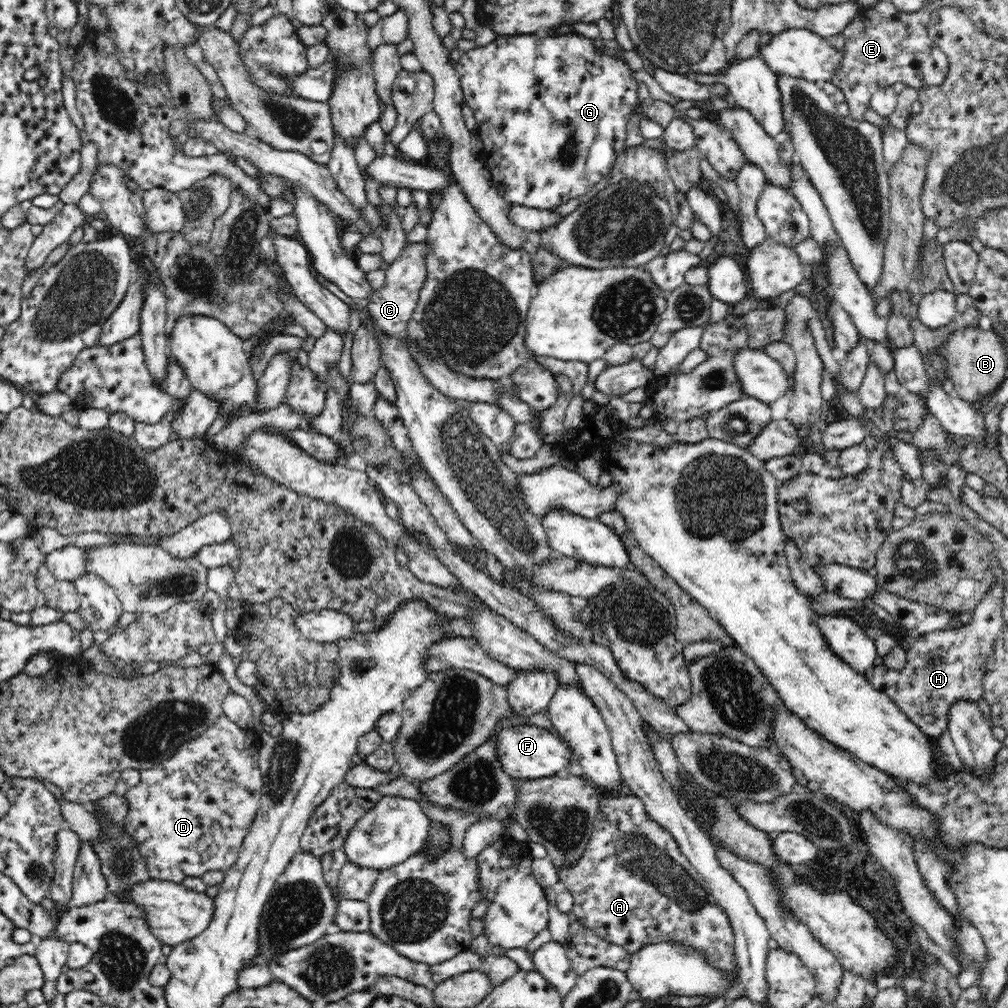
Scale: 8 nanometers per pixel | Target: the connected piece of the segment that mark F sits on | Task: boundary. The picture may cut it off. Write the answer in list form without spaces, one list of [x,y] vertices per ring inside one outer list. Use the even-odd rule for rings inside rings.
[[[514,724],[504,728],[498,734],[498,757],[506,773],[522,780],[564,774],[575,759],[571,748],[560,735],[532,724]]]

